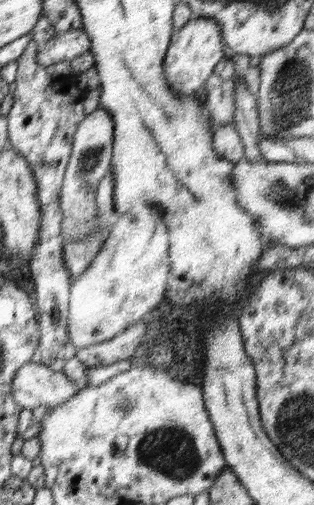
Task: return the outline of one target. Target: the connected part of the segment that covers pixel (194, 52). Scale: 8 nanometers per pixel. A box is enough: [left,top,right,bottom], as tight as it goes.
[163,18,226,97]

